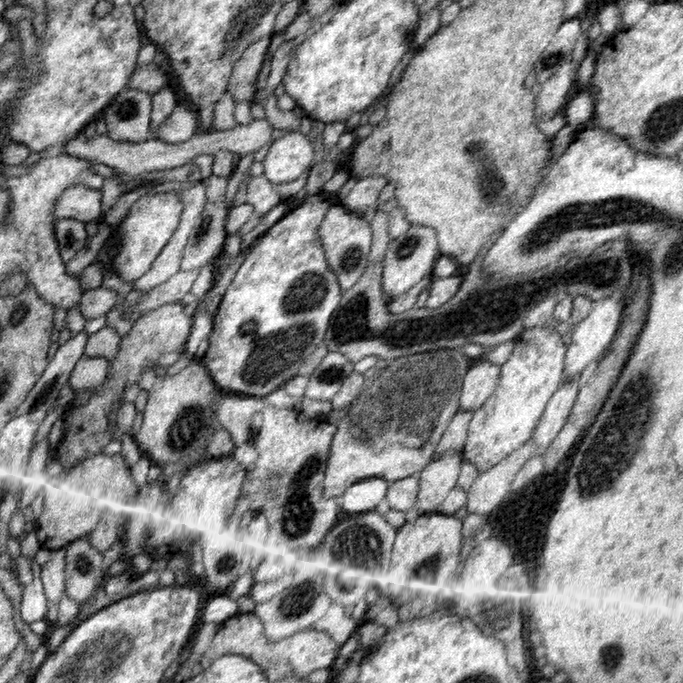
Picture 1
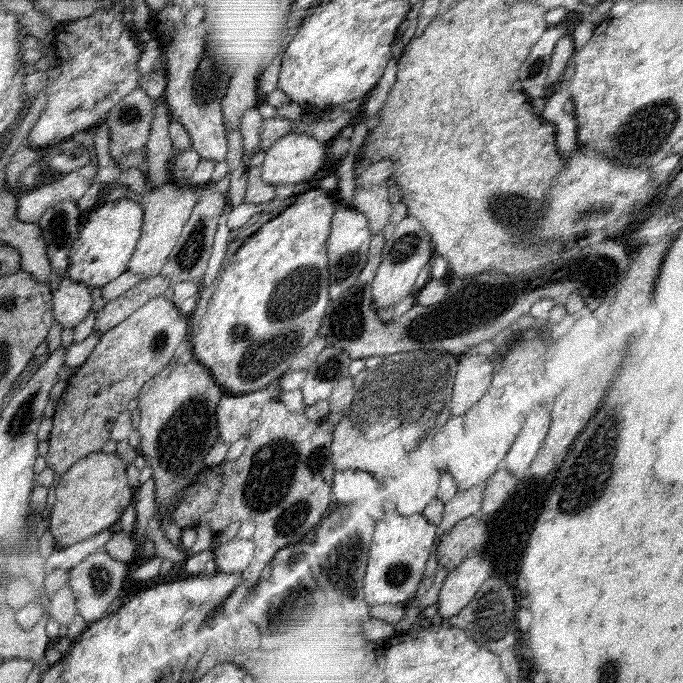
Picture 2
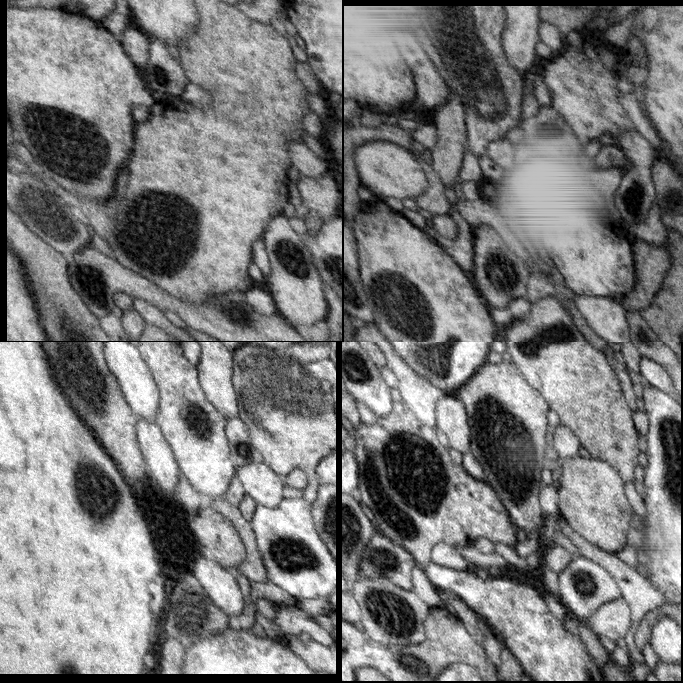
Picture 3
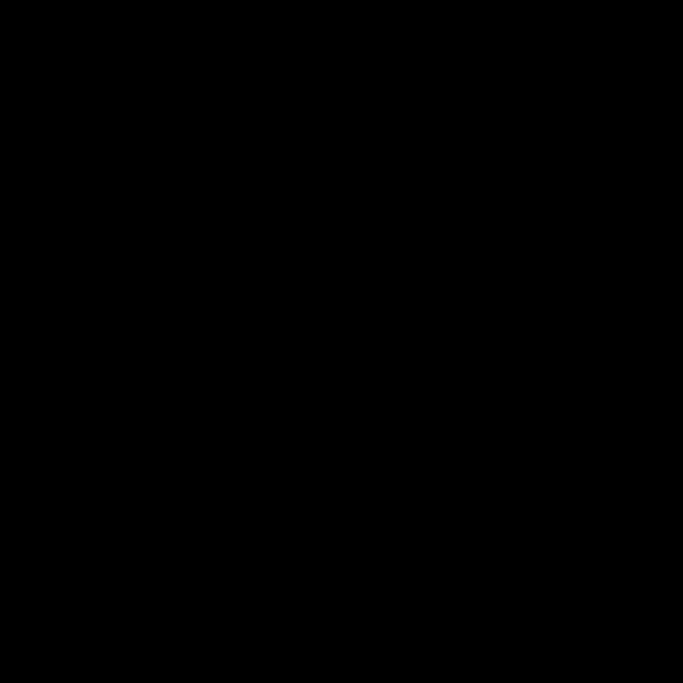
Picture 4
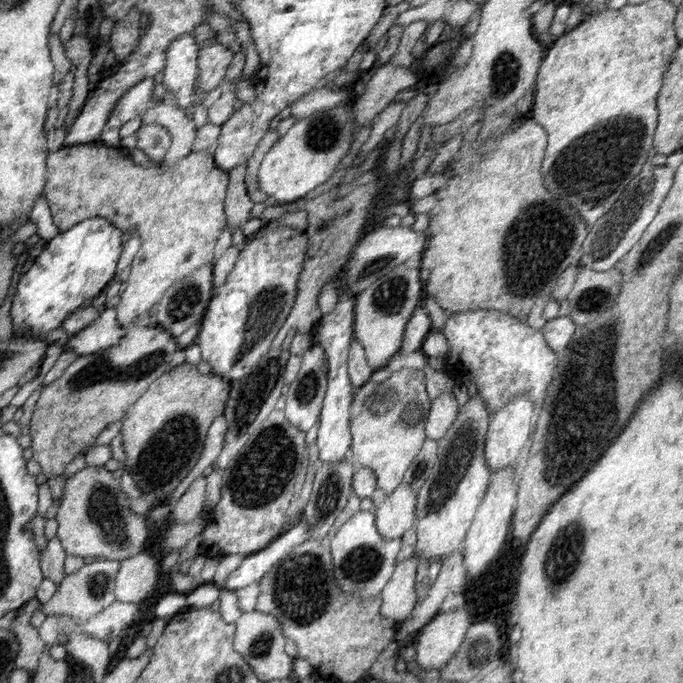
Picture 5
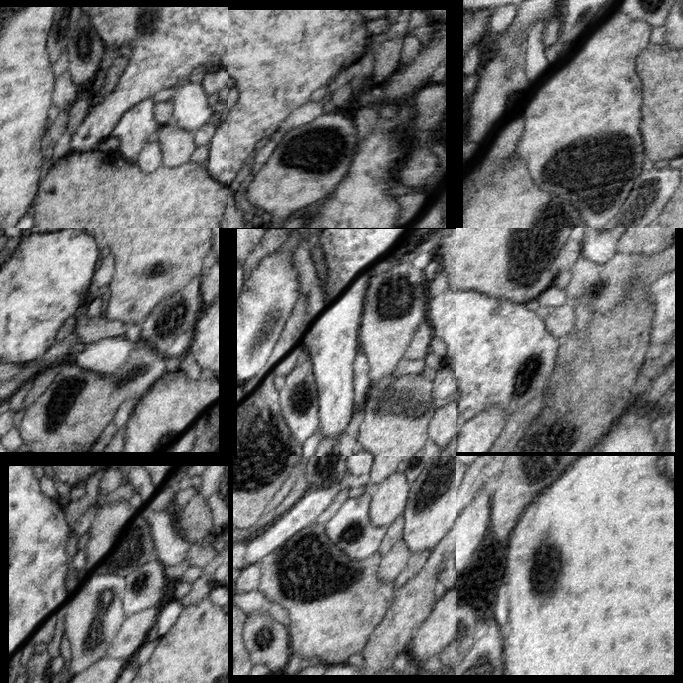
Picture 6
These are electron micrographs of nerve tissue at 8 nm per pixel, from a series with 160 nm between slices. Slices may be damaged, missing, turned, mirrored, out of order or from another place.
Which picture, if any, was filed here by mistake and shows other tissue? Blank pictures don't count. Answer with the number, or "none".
none

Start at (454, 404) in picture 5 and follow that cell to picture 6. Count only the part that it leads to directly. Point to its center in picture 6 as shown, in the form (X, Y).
(446, 421)

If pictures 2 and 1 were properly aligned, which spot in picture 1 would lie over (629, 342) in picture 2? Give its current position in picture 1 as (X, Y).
(640, 342)

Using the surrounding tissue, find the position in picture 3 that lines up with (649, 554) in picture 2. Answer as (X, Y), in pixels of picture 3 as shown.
(23, 541)

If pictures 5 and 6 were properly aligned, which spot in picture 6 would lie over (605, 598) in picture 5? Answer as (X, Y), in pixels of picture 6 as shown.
(596, 579)

